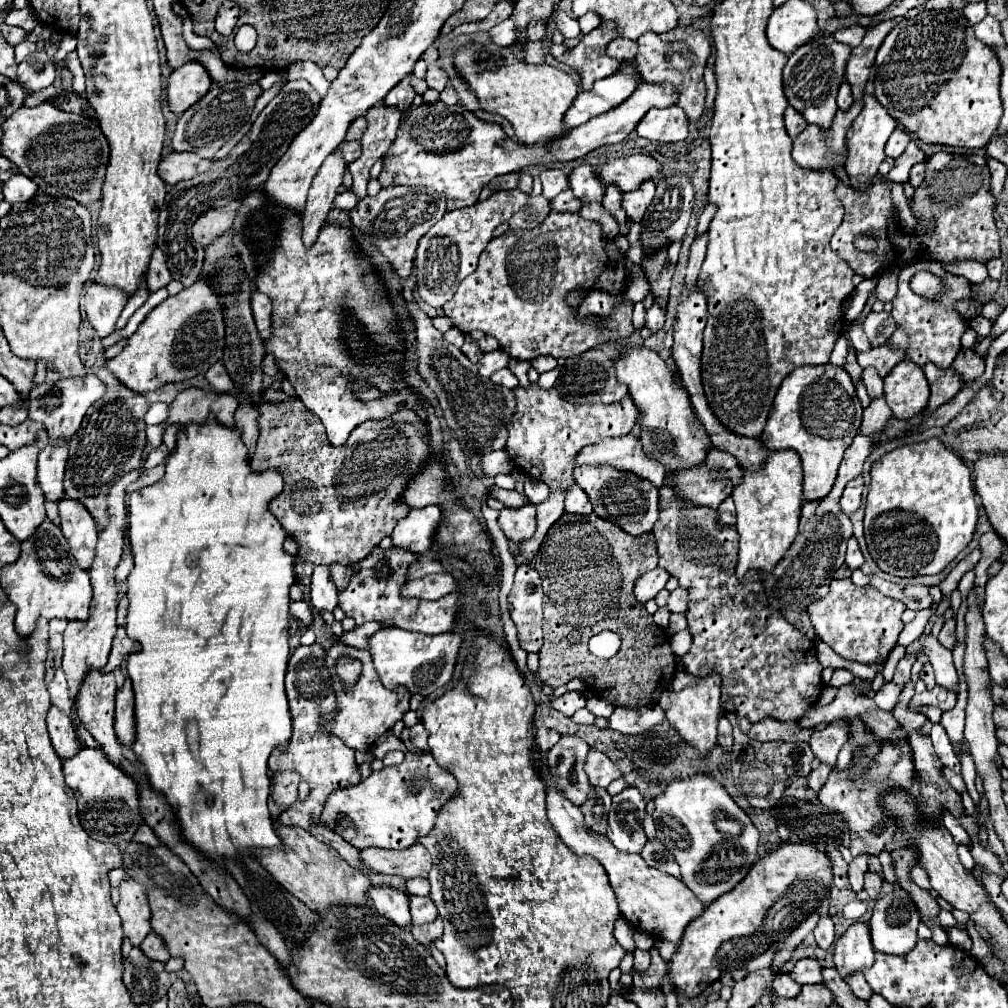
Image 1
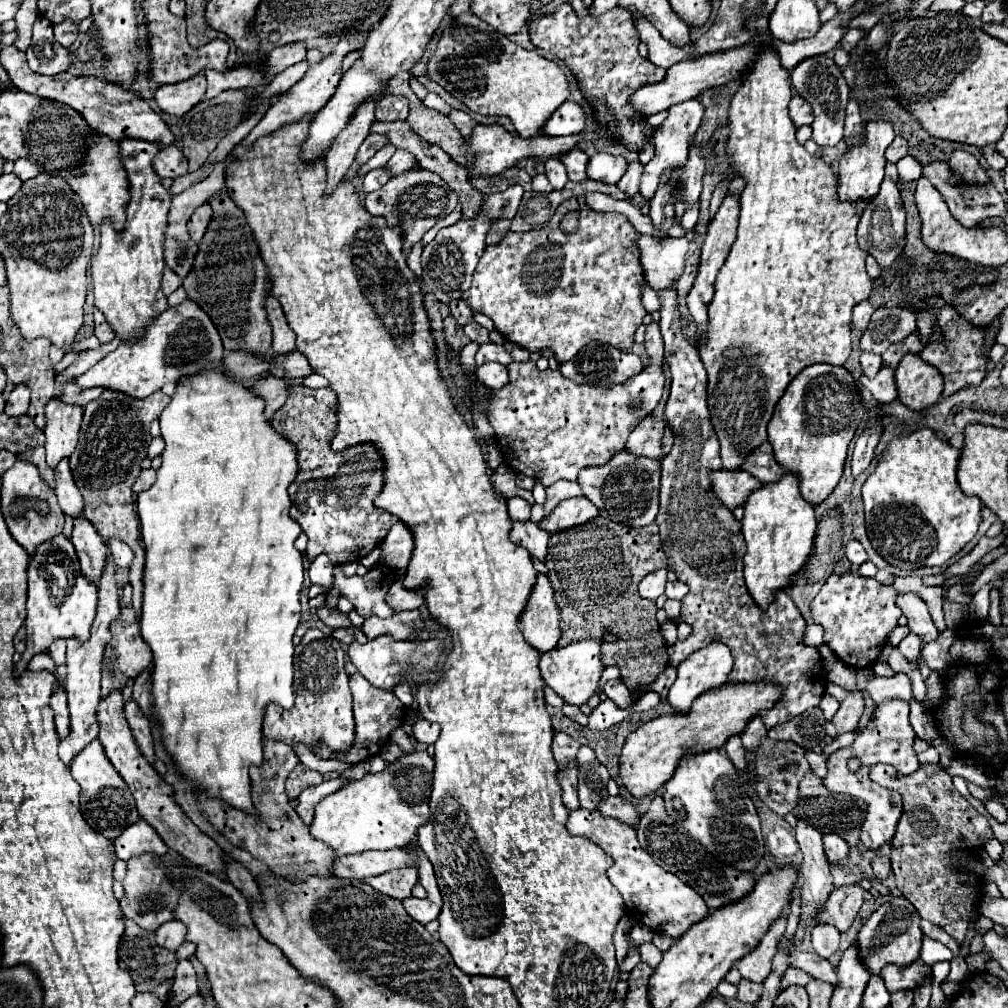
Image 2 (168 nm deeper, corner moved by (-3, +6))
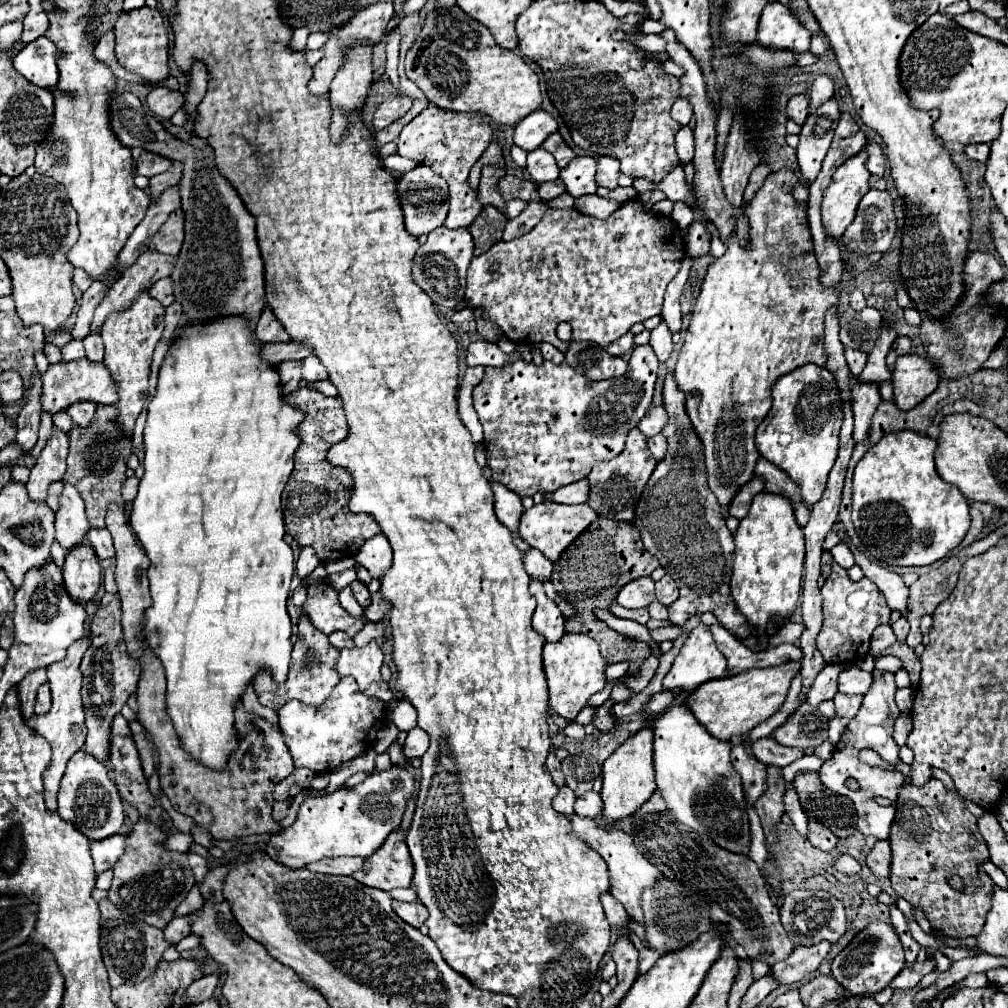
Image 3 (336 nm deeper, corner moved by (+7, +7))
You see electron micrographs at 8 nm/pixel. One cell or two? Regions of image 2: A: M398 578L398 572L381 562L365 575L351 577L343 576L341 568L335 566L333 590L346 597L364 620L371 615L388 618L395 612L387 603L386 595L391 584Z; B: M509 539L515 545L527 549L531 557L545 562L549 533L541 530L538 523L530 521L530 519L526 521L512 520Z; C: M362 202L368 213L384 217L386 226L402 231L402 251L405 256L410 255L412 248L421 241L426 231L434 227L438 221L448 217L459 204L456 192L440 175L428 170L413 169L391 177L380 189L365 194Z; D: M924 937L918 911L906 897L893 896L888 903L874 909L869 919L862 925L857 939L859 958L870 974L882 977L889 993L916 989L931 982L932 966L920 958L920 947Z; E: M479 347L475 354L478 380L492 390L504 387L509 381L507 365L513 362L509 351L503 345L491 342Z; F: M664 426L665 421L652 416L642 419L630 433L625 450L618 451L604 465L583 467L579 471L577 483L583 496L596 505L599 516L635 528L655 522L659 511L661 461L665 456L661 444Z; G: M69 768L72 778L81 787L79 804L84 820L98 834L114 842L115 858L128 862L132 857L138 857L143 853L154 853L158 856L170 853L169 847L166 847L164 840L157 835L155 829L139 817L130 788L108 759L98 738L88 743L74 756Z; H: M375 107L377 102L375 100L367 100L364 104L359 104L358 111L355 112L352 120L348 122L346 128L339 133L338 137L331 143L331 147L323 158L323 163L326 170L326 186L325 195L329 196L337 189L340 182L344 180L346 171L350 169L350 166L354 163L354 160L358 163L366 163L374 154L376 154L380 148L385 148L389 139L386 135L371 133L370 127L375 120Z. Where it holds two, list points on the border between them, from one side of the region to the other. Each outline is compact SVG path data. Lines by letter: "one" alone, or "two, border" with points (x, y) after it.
A: one
B: one
C: one
D: two, border (919, 959), (912, 961), (903, 968), (894, 964), (887, 964), (880, 971), (880, 974)
E: two, border (506, 365), (491, 361), (478, 366)
F: two, border (624, 450), (638, 456), (647, 456), (660, 462)
G: two, border (140, 818), (130, 824), (114, 841)
H: two, border (370, 131), (355, 152), (355, 159)

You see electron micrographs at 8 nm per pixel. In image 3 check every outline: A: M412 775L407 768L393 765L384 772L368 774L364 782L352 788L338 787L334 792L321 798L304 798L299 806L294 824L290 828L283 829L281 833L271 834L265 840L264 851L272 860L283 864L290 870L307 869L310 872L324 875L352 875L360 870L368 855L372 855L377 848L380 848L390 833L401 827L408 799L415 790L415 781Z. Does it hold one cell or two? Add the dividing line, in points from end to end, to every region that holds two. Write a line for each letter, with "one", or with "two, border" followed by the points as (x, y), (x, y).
A: two, border (365, 858), (359, 856), (325, 856), (310, 862), (305, 868)

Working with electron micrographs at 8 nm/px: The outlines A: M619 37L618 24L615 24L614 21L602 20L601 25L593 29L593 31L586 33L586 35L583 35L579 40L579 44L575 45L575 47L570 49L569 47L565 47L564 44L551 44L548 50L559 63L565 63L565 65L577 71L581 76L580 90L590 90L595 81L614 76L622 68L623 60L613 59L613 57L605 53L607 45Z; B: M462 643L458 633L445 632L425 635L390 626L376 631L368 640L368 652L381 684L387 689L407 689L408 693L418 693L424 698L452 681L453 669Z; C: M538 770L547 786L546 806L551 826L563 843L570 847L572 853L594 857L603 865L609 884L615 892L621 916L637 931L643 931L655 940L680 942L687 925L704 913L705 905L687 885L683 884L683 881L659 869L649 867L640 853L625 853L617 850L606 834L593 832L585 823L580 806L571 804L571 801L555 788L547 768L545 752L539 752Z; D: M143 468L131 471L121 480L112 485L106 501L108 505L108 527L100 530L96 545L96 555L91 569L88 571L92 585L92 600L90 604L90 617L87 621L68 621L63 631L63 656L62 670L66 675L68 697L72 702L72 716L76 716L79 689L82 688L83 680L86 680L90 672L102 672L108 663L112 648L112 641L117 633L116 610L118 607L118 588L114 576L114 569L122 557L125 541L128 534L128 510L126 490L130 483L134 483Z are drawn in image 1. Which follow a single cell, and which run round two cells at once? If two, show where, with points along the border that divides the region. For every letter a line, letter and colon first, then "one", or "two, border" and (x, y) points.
A: one
B: one
C: one
D: one

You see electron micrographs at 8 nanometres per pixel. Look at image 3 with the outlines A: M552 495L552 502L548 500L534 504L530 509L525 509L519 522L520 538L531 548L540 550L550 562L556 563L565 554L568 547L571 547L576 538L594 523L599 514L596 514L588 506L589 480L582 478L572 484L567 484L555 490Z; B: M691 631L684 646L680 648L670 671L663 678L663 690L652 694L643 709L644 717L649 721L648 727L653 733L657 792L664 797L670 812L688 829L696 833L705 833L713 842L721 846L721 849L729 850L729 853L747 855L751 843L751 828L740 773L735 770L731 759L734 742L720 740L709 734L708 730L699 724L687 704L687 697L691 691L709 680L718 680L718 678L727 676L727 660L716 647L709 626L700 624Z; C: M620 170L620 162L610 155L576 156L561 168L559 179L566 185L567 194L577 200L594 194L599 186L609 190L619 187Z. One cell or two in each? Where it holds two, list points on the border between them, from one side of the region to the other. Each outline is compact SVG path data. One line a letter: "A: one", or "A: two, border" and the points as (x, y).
A: two, border (553, 501), (569, 504), (586, 503)
B: two, border (663, 689), (680, 688), (687, 694)
C: two, border (597, 157), (594, 178), (598, 186)

